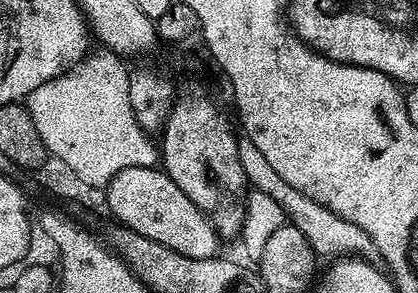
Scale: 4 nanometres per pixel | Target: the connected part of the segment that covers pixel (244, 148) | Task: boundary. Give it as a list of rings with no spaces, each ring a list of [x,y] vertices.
[[[242,135],[238,137],[237,150],[240,154],[240,165],[244,167],[245,177],[249,186],[257,192],[269,195],[281,205],[283,213],[285,213],[291,221],[291,224],[308,239],[308,243],[313,247],[315,254],[346,255],[349,253],[364,253],[372,247],[371,237],[364,231],[362,227],[357,227],[354,223],[349,223],[342,216],[336,215],[326,205],[316,203],[310,196],[304,195],[303,192],[296,191],[296,187],[292,187],[290,183],[285,182],[283,178],[272,168],[272,163],[268,159],[264,159],[260,149],[252,139],[248,139]]]

